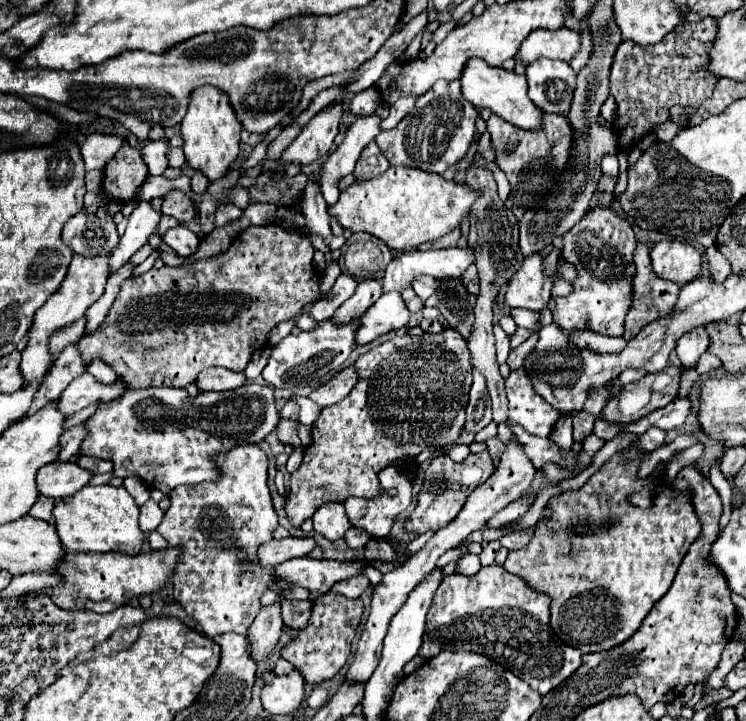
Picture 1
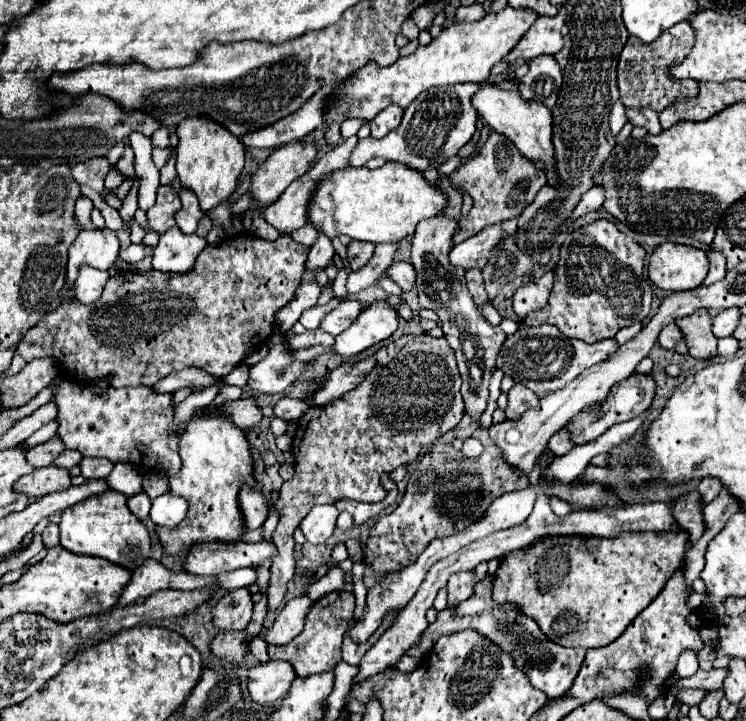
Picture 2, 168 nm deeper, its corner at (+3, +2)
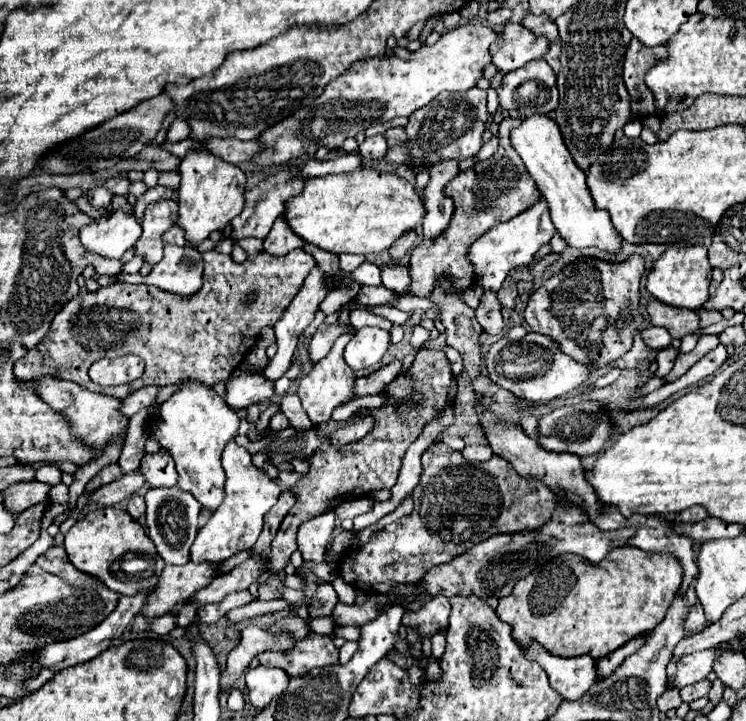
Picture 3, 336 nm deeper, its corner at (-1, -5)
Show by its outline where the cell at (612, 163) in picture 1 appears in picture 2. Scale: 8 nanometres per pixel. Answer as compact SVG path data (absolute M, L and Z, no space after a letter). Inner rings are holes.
M593 186L588 192L586 192L582 197L572 214L568 216L568 220L566 220L566 228L574 222L574 220L578 220L585 216L587 213L592 211L596 211L600 209L605 200L605 192L600 186Z

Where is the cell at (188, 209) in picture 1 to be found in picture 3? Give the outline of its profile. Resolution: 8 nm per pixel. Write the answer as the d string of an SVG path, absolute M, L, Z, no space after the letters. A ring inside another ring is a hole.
M174 199L156 201L146 207L142 219L142 235L136 243L136 255L142 255L146 263L156 265L162 259L162 235L164 231L168 231L168 227L176 223L176 211L178 207Z

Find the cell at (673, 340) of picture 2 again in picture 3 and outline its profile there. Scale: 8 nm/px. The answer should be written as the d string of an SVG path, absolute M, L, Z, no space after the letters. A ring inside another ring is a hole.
M648 327L642 331L642 339L646 345L654 347L654 349L666 349L672 345L672 337L668 335L668 331L664 327Z

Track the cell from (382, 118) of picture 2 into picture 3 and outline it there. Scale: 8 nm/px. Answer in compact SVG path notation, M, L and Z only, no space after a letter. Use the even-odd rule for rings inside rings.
M372 135L372 137L366 137L366 139L364 139L364 143L358 147L358 151L360 151L360 155L362 155L364 159L374 159L374 161L378 161L378 159L382 159L382 157L386 155L388 145L386 145L384 135Z

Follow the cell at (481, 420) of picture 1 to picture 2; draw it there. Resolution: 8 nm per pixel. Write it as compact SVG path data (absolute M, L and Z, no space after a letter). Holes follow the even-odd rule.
M440 212L438 216L430 220L422 220L416 226L414 238L412 238L412 264L416 268L416 288L420 306L430 308L438 314L444 336L452 350L456 352L458 370L462 376L462 396L464 390L478 392L478 396L464 396L466 414L476 416L482 414L488 402L488 382L492 372L496 370L496 356L500 352L500 344L504 342L504 332L498 326L492 326L476 308L468 286L466 286L466 268L452 266L448 260L448 252L452 248L452 232L456 230L456 220ZM466 386L466 388L464 388ZM468 398L468 400L466 400ZM470 398L482 398L482 400L470 400Z

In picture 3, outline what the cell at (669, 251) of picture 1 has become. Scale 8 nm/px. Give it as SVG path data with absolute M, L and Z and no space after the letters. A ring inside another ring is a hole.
M694 245L694 247L672 247L666 249L660 259L654 263L652 271L646 277L646 289L660 299L666 305L674 307L686 307L686 309L700 309L702 303L708 299L708 285L710 285L710 275L712 267L706 257L706 247L704 245Z

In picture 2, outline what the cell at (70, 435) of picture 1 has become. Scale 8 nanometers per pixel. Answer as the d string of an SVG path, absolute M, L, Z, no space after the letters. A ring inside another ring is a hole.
M50 438L48 442L44 444L38 444L34 448L30 448L26 452L26 462L32 466L32 468L42 468L42 466L50 466L52 460L64 450L64 444L60 442L60 438Z

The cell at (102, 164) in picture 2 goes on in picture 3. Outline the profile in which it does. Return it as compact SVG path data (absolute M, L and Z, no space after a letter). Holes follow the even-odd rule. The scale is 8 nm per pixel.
M116 175L116 177L110 177L110 179L102 181L100 185L102 185L104 189L108 189L108 191L116 193L116 195L128 195L128 183L130 183L130 181L128 181L126 177Z

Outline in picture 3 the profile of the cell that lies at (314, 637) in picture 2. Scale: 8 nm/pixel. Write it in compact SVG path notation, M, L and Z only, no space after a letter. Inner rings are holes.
M308 633L308 639L296 643L292 651L284 653L260 653L260 665L264 667L280 667L290 677L300 677L312 671L314 667L326 667L338 663L338 647L332 643L332 637L320 633Z

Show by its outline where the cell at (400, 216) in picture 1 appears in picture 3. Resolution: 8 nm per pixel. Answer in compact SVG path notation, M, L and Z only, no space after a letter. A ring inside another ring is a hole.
M366 167L354 173L312 177L300 195L286 203L284 217L304 241L332 253L380 253L424 219L424 203L418 191L396 173Z

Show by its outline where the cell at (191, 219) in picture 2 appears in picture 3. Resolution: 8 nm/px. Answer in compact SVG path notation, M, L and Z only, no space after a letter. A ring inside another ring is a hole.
M170 227L166 233L164 233L164 243L172 243L172 245L180 245L184 247L186 245L186 239L184 239L184 231L180 231L180 227Z

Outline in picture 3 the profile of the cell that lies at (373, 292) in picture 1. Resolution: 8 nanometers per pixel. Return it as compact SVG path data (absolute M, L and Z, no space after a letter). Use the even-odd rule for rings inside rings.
M338 321L332 325L322 323L310 341L310 359L320 361L322 357L326 357L330 347L334 345L334 341L340 335L344 335L344 331L352 331L352 325L350 323L338 323Z

